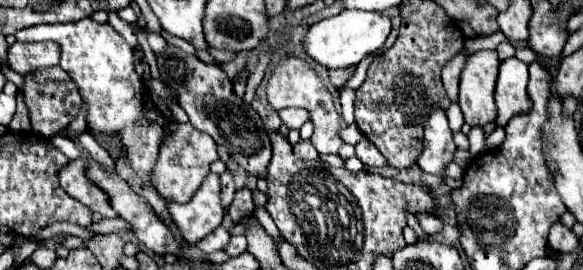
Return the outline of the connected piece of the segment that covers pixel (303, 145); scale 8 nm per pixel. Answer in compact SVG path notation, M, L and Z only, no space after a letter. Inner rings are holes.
M300 140L300 142L294 146L294 154L296 154L298 158L302 158L302 160L314 160L314 158L318 158L318 152L316 152L316 148L312 146L310 140Z

